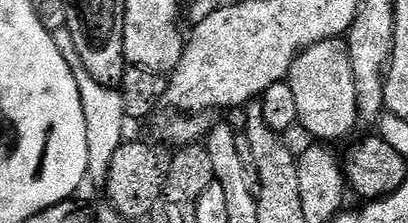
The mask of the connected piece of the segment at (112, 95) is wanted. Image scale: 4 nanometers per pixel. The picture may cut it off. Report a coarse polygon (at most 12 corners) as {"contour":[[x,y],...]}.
{"contour":[[65,28],[54,44],[82,96],[89,183],[101,185],[123,143],[124,96],[86,72]]}

